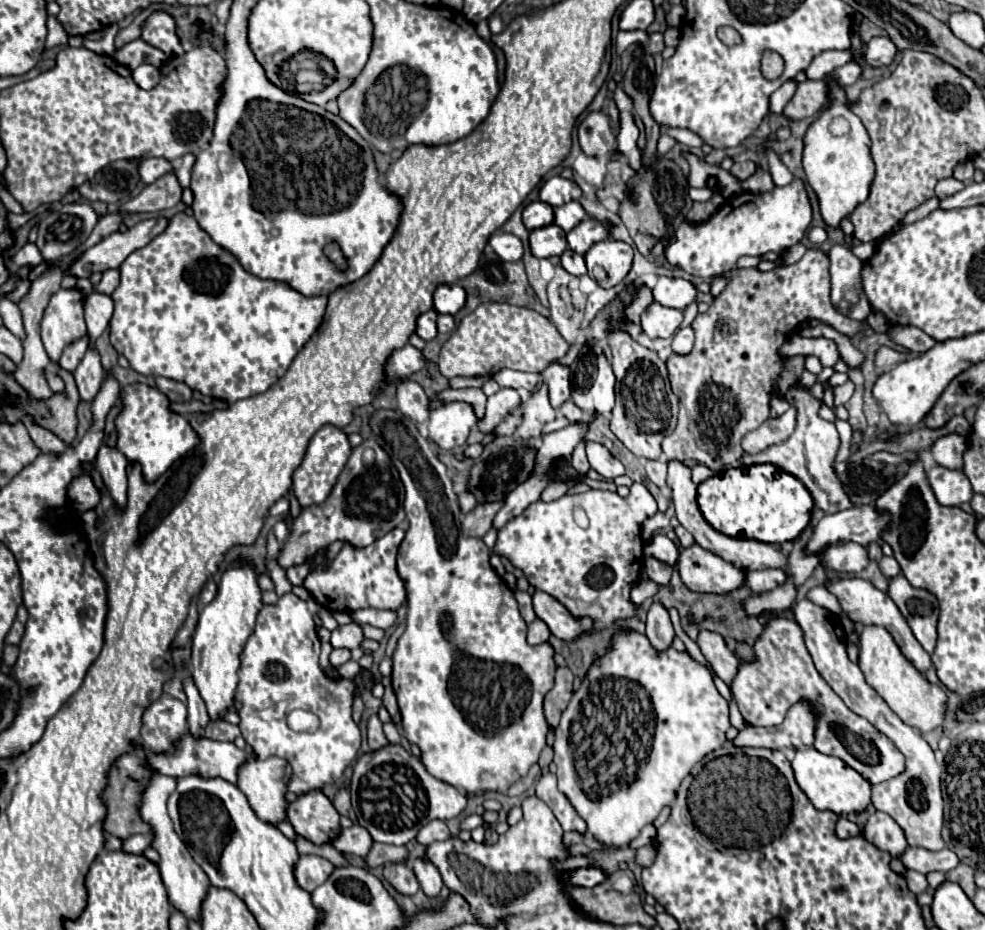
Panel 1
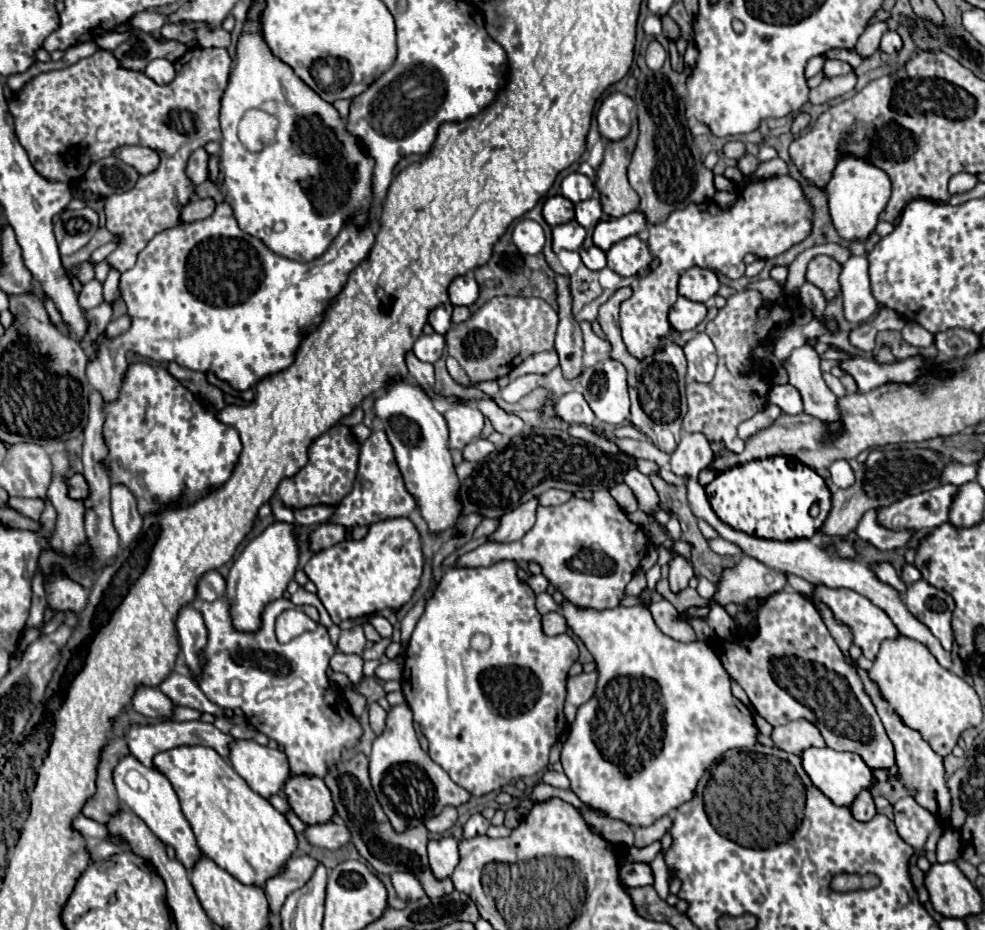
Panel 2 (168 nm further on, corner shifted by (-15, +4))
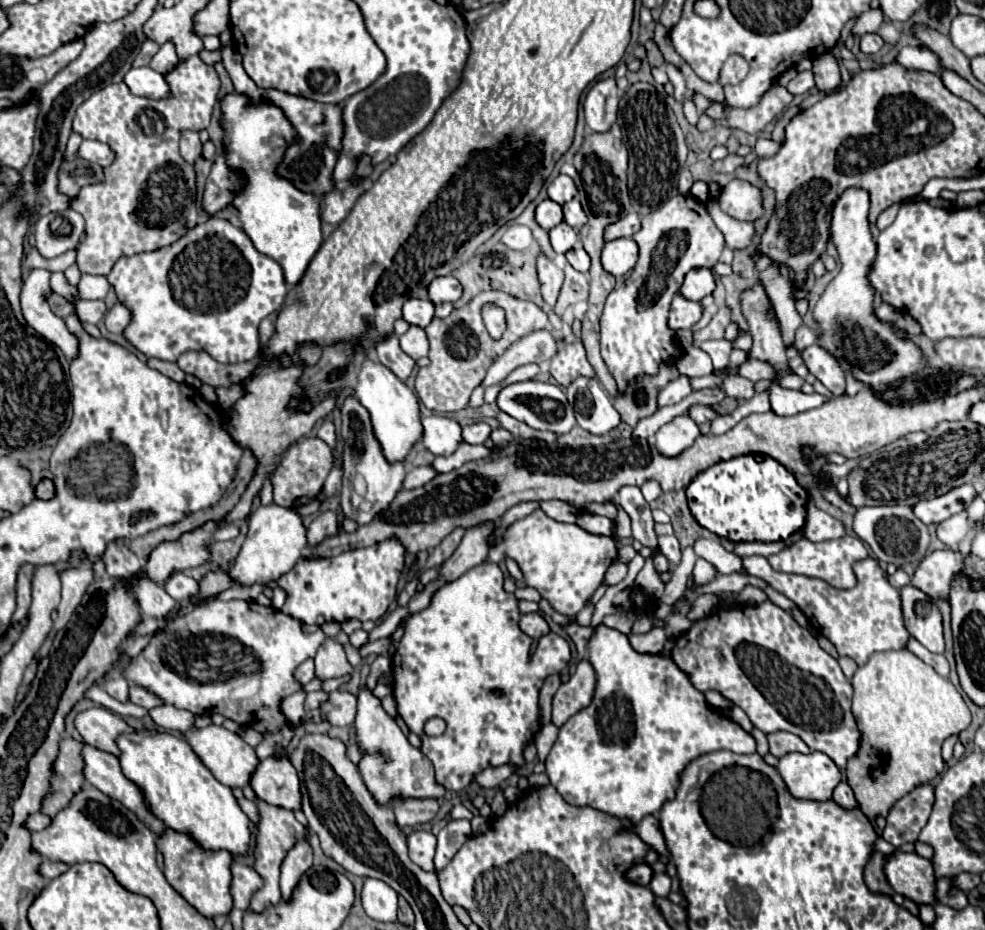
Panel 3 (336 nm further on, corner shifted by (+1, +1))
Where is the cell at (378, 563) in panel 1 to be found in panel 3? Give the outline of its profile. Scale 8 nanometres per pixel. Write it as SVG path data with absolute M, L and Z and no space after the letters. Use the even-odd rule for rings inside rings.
M388 538L380 544L348 550L332 558L308 560L308 556L302 556L296 566L278 580L280 588L288 594L282 612L316 626L324 622L346 622L350 618L376 622L396 598L396 586L404 570L404 554L406 550L400 540Z

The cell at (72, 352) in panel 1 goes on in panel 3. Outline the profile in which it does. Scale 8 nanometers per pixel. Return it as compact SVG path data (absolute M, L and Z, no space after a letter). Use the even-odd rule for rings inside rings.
M80 300L76 304L76 314L80 318L82 324L88 324L88 322L100 322L102 316L106 312L106 306L102 300Z

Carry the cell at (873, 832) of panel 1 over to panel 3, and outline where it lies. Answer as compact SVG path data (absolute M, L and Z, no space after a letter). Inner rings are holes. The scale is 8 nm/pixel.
M922 784L910 794L900 798L886 816L886 828L882 838L894 848L900 848L904 842L916 842L920 830L928 822L930 810L934 804L934 786Z

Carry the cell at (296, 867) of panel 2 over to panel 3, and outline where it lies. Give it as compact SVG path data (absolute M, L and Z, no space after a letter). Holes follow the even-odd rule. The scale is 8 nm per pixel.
M234 858L234 862L232 862L232 898L234 898L234 908L248 910L250 898L262 886L264 886L264 878L252 868L252 864L248 860Z

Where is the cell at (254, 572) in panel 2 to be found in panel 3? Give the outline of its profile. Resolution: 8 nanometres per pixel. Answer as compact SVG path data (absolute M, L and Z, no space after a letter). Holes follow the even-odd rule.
M278 504L260 506L250 514L248 520L248 536L232 562L232 580L238 586L252 586L252 584L268 584L278 580L282 574L290 572L296 560L304 554L306 548L306 530L302 526L302 518L296 510L282 508Z

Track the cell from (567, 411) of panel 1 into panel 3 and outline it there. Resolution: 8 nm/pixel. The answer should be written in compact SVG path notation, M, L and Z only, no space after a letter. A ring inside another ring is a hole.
M528 380L528 382L518 382L512 386L506 386L500 394L498 394L498 406L502 412L526 422L528 426L536 428L536 430L550 430L556 434L566 434L572 430L572 426L576 424L572 406L566 400L566 394L552 384L546 382L536 382L536 380Z

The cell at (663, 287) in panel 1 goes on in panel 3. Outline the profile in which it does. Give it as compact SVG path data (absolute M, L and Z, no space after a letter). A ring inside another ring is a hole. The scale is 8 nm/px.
M694 268L690 270L686 276L684 276L684 282L680 286L680 294L686 298L686 300L694 300L694 302L700 302L704 296L712 294L714 290L714 276L712 276L712 270L708 268Z

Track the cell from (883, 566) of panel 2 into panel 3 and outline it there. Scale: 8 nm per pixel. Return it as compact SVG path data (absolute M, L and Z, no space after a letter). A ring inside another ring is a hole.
M762 556L742 558L742 562L744 562L744 568L748 574L766 578L766 582L774 590L778 590L784 596L788 596L790 600L794 600L798 604L798 608L806 614L810 624L836 646L838 654L850 656L852 660L856 660L858 666L866 664L870 654L874 654L878 650L900 650L906 646L906 640L910 634L906 632L904 622L902 622L900 594L896 588L892 588L888 584L882 568L878 566L878 562L874 558L864 558L853 565L858 582L850 590L832 588L830 584L826 584L824 580L818 580L818 578L776 572L768 564L768 560L764 564Z

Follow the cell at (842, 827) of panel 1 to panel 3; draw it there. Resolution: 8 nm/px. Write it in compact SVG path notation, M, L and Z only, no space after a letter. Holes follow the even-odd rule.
M840 782L840 784L836 786L832 800L834 800L836 804L840 804L844 810L858 808L858 804L856 804L856 798L854 798L854 792L852 792L852 788L850 788L846 782Z

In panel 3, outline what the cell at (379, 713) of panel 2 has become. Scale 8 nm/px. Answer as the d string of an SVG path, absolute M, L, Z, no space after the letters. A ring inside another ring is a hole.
M342 690L330 692L330 698L326 704L322 704L314 712L308 712L308 720L312 720L312 718L320 720L322 712L324 712L328 722L334 726L352 726L354 718L356 718L356 702L358 702L356 696L352 696L348 692L342 692Z

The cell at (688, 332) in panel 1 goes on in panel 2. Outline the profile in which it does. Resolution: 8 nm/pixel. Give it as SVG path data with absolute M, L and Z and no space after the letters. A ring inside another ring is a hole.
M706 333L690 339L684 345L688 359L688 379L696 383L712 383L716 369L716 349L712 339Z

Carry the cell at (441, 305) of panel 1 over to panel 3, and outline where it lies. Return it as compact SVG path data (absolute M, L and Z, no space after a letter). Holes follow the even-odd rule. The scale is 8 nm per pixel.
M442 276L434 278L428 286L428 298L434 304L442 302L456 302L462 296L462 284L454 276Z

